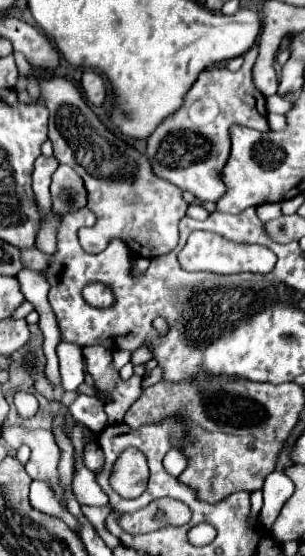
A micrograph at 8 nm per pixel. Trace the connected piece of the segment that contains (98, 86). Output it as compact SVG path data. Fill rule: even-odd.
M86 70L82 74L82 90L84 90L84 96L86 100L92 104L92 106L102 106L104 102L104 78L96 72L90 72Z

